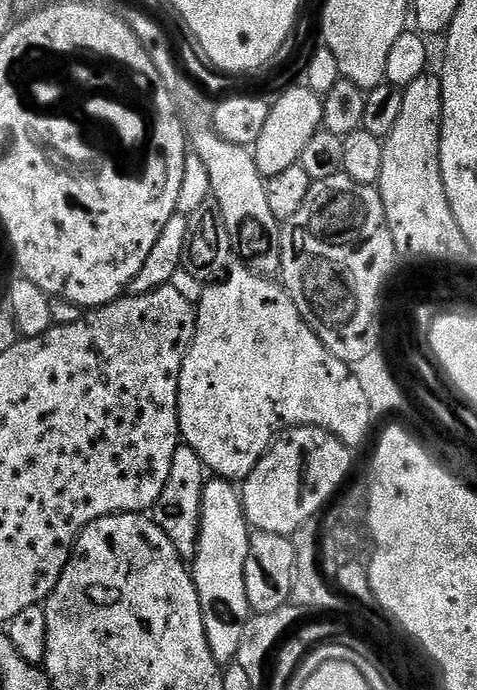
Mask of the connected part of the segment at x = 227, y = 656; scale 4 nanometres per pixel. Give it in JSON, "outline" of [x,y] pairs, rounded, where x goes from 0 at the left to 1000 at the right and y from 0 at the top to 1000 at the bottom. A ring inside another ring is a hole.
{"outline":[[[444,693],[428,703],[419,735],[419,778],[411,787],[411,804],[400,807],[403,842],[415,855],[415,872],[423,878],[423,907],[432,907],[432,930],[440,930],[440,948],[463,965],[493,958],[499,936],[507,930],[520,900],[532,888],[516,867],[516,803],[524,761],[512,748],[497,703],[482,696]]]}

